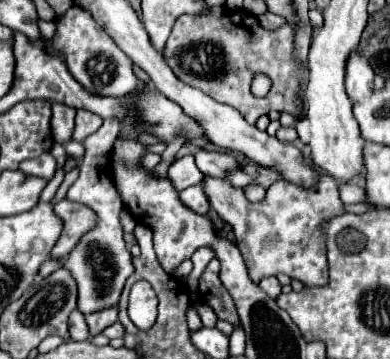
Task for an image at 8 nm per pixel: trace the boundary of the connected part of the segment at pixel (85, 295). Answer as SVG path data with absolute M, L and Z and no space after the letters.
M105 120L103 126L95 134L87 136L83 140L85 158L79 166L79 178L67 192L67 198L91 206L91 210L95 210L95 214L99 216L97 228L87 232L87 236L83 236L83 240L75 246L75 250L67 256L67 260L63 264L63 266L67 266L67 270L71 274L75 274L75 282L79 288L77 308L83 314L91 314L91 312L97 312L97 310L103 310L109 306L117 306L125 280L133 274L131 254L125 246L123 228L119 222L123 202L121 202L117 190L113 188L113 172L111 172L111 152L113 152L113 142L115 142L119 130L121 130L121 126L115 124L115 120Z

